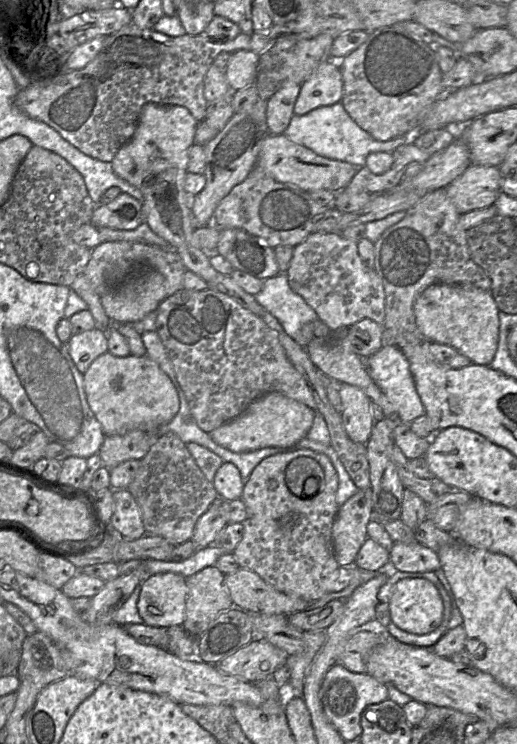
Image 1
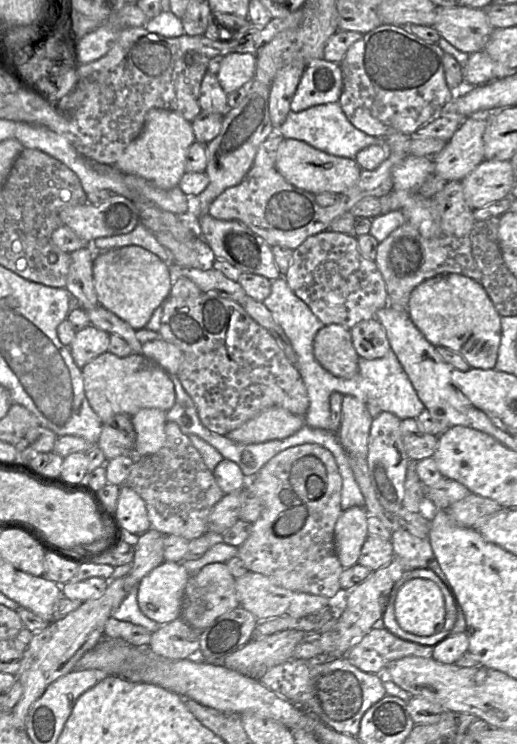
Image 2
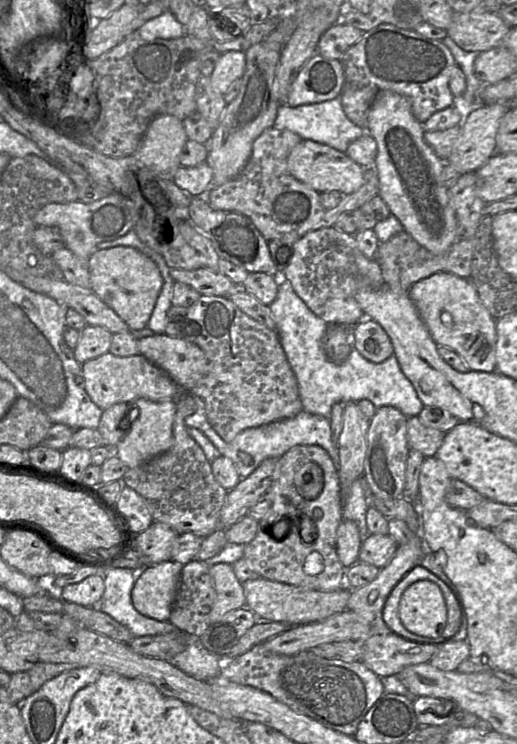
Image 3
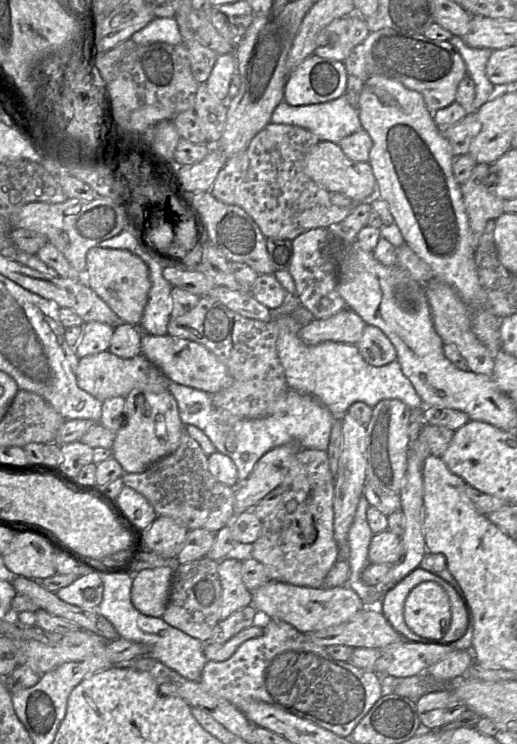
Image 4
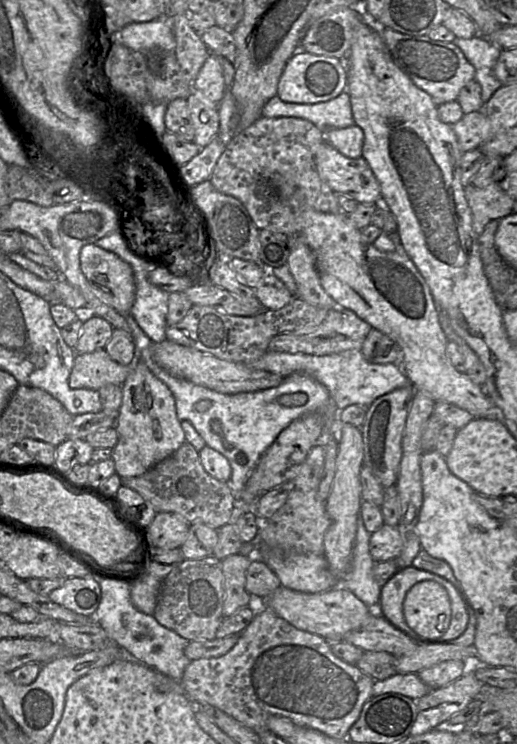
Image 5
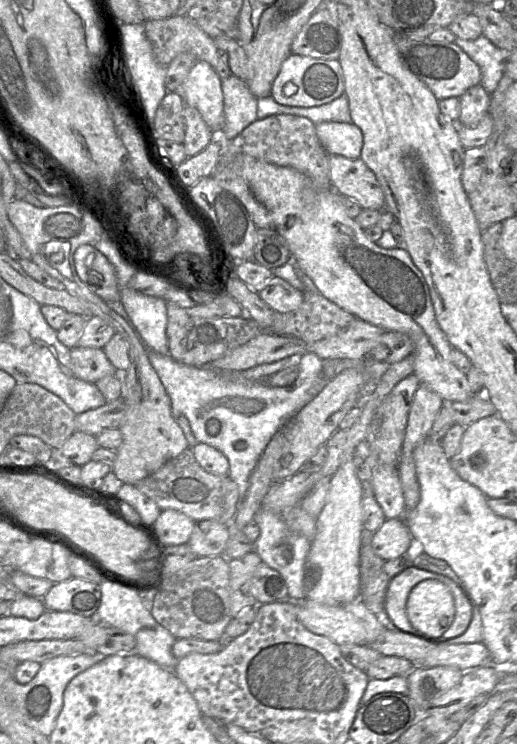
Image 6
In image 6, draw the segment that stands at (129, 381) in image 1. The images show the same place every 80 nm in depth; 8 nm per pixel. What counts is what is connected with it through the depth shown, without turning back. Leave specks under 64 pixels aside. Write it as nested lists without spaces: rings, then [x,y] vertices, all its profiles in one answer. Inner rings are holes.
[[[74,347],[70,349],[74,375],[83,381],[96,383],[105,376],[117,374],[103,349]]]

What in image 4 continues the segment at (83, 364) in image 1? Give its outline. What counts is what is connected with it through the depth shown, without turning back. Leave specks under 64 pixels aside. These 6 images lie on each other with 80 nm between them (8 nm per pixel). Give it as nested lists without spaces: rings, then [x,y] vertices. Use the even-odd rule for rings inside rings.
[[[97,321],[84,323],[82,327],[82,336],[74,348],[79,359],[109,349],[114,327]]]

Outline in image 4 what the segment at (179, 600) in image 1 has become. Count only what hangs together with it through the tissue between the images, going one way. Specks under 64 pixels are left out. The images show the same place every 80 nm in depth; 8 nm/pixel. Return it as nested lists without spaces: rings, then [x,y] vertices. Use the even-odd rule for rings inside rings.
[[[174,567],[144,569],[133,575],[131,602],[142,614],[162,617],[171,589]]]

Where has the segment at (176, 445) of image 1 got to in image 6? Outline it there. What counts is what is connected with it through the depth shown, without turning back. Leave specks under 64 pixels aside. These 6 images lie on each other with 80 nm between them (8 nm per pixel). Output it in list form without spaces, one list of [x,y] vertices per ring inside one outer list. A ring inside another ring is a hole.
[[[192,447],[167,461],[157,471],[134,485],[151,498],[161,510],[173,509],[184,513],[195,522],[213,520],[230,523],[236,514],[238,486],[228,475],[205,471],[197,462]]]

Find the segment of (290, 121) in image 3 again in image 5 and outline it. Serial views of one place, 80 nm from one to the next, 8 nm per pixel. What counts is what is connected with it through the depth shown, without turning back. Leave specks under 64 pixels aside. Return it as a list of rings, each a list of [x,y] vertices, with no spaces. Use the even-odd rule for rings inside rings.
[[[346,90],[332,100],[314,104],[288,103],[276,95],[265,104],[262,116],[302,118],[312,122],[322,131],[355,124],[350,95]]]

